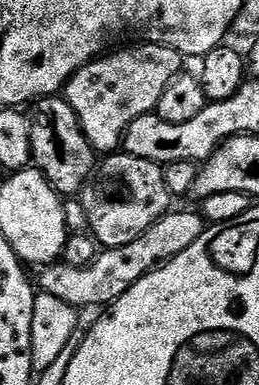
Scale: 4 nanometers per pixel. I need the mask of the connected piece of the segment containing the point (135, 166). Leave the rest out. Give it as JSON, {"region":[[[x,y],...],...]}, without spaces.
{"region":[[[126,152],[106,155],[98,163],[93,177],[83,185],[81,201],[90,233],[100,247],[109,250],[121,248],[158,223],[155,221],[173,202],[163,172],[160,163],[141,160]]]}

